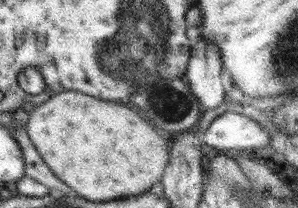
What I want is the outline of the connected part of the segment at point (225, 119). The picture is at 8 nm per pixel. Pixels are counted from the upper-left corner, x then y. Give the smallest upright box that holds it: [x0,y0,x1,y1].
[200,112,269,155]

